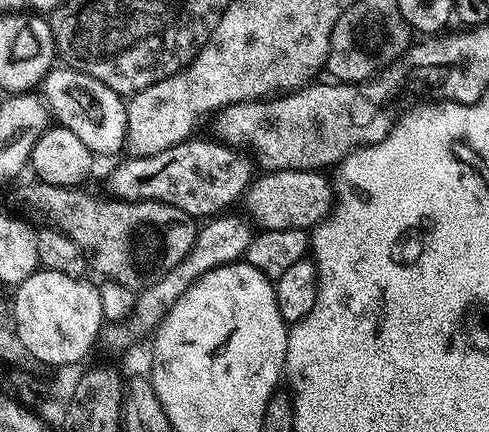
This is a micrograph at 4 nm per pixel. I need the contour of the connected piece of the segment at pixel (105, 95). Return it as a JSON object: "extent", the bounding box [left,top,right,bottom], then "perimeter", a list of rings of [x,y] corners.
{"extent":[44,66,127,157],"perimeter":[[[55,66],[44,81],[44,98],[51,106],[53,117],[61,127],[72,130],[95,157],[114,156],[126,148],[127,101],[112,91],[104,82],[86,72],[77,72],[69,66]]]}

